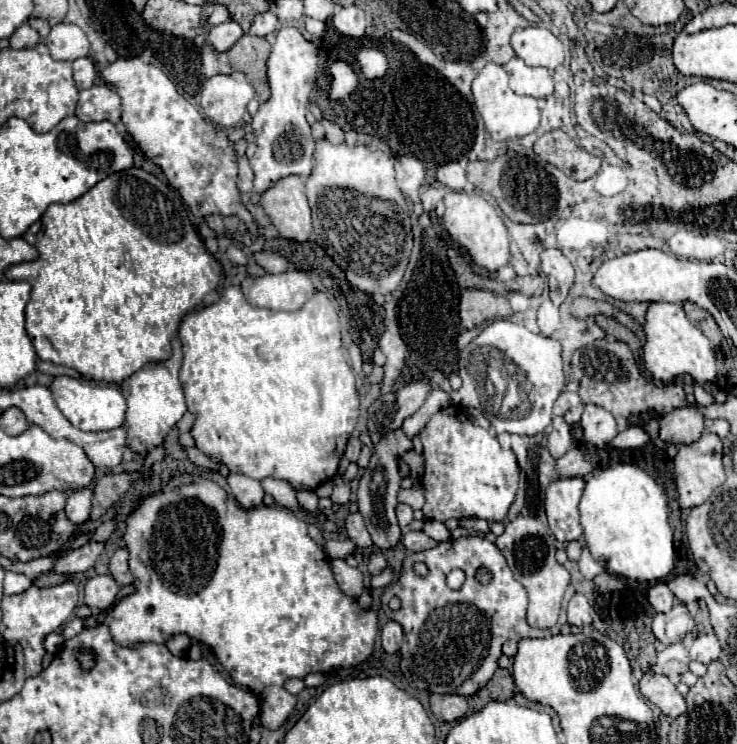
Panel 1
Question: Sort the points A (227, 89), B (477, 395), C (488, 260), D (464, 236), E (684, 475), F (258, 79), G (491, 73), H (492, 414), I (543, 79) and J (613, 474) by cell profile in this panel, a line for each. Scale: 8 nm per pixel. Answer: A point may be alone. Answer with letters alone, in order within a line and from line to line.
A
B H
C D
E
F
G
I
J

